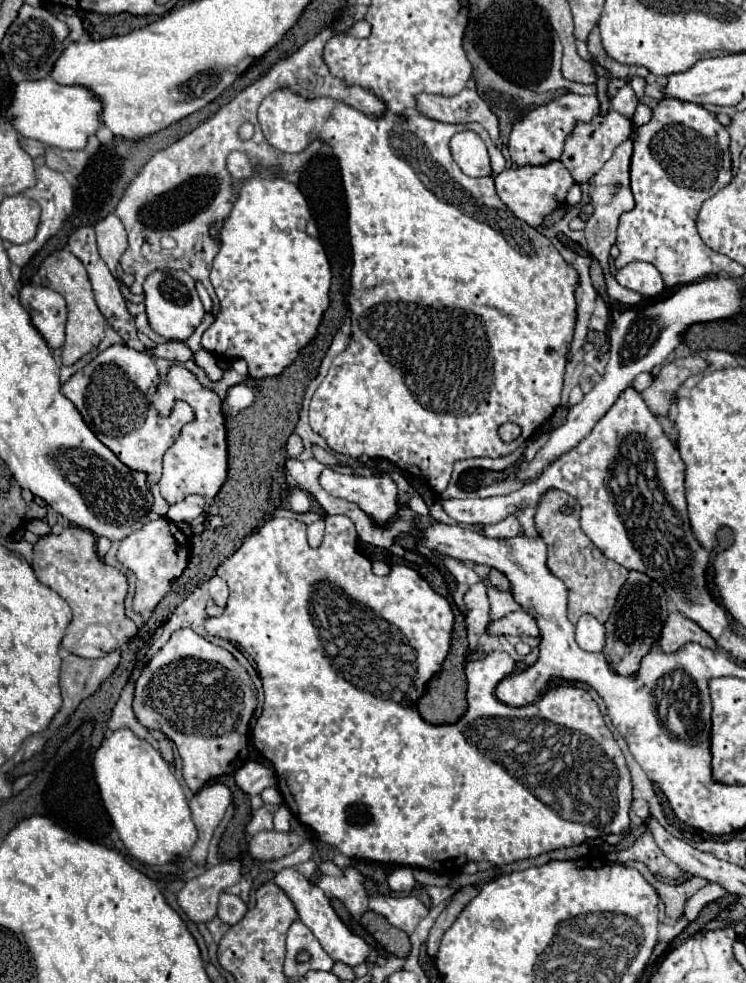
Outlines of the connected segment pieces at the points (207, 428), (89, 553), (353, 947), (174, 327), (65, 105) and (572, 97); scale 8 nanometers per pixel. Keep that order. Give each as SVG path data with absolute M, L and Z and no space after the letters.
M181 366L171 368L165 380L161 380L152 403L161 416L168 416L177 400L185 400L193 412L195 420L181 428L175 444L163 456L163 476L159 480L161 496L175 504L189 494L203 494L207 498L215 498L221 484L227 476L227 442L225 442L225 426L221 416L221 400L215 392L203 388L197 378Z
M67 526L59 536L49 534L39 538L33 548L33 570L37 580L55 590L73 610L73 620L67 626L61 646L81 658L85 648L89 658L97 652L107 654L121 650L137 634L135 622L125 614L125 598L129 588L127 576L119 568L101 562L95 544L95 534L79 526Z
M283 868L281 872L275 874L273 882L291 898L291 902L295 904L297 908L297 914L299 914L299 920L315 934L315 938L321 942L323 950L333 958L333 960L339 960L343 964L349 964L349 966L357 966L361 962L365 962L367 954L369 954L369 944L355 936L353 932L349 932L349 928L339 920L339 916L335 914L335 910L331 908L331 902L329 898L323 894L323 890L315 884L311 884L303 874L299 874L295 868Z
M155 270L143 282L145 308L151 328L167 340L187 340L193 330L201 324L205 308L197 296L195 280L183 270Z
M51 78L17 84L13 102L5 112L7 120L21 136L63 150L81 150L87 138L99 128L99 114L101 102L93 96L93 92L83 86L61 86Z
M563 94L553 98L549 104L533 108L523 120L519 120L511 134L509 134L509 154L517 166L545 166L553 160L559 160L563 152L563 144L571 134L571 128L579 120L587 122L599 114L599 100L597 96L577 96L577 94Z

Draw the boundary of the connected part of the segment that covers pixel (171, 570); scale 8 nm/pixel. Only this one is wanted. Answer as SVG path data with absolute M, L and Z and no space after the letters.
M151 518L149 522L143 524L141 530L121 540L121 546L117 550L117 560L137 576L137 590L133 600L135 612L149 614L155 610L161 598L169 592L171 582L179 578L187 568L187 558L189 558L187 538L177 528L177 524L167 518Z

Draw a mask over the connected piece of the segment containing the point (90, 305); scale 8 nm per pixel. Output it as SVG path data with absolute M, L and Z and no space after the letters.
M67 248L49 254L39 266L39 276L41 276L41 284L59 292L67 300L69 320L67 320L67 338L65 338L65 344L63 344L63 364L71 366L83 354L87 354L87 352L91 352L99 346L99 342L105 338L107 320L93 300L91 282L89 282L89 276L87 276L83 262L77 256L73 256Z

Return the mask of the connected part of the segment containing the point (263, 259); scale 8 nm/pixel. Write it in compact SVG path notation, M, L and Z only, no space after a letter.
M253 176L251 180L247 180L247 184L241 188L237 200L235 200L235 206L231 210L231 214L227 216L223 228L221 228L221 248L213 260L213 268L211 268L211 284L215 288L215 294L219 298L219 314L215 316L213 324L203 332L203 338L201 338L201 344L207 352L211 352L213 356L217 358L227 358L227 360L237 360L237 358L243 358L249 366L249 374L253 378L267 378L267 376L279 376L279 372L283 372L283 368L287 368L287 364L291 364L291 360L295 360L295 356L299 356L299 352L311 342L311 336L315 336L317 328L319 328L319 322L323 318L323 312L327 310L329 306L329 286L331 286L331 268L329 268L329 260L327 260L327 254L321 246L319 240L307 236L305 232L305 226L311 218L311 212L309 212L309 206L307 206L307 200L305 196L301 194L301 190L283 180L283 178L261 178L261 176Z

